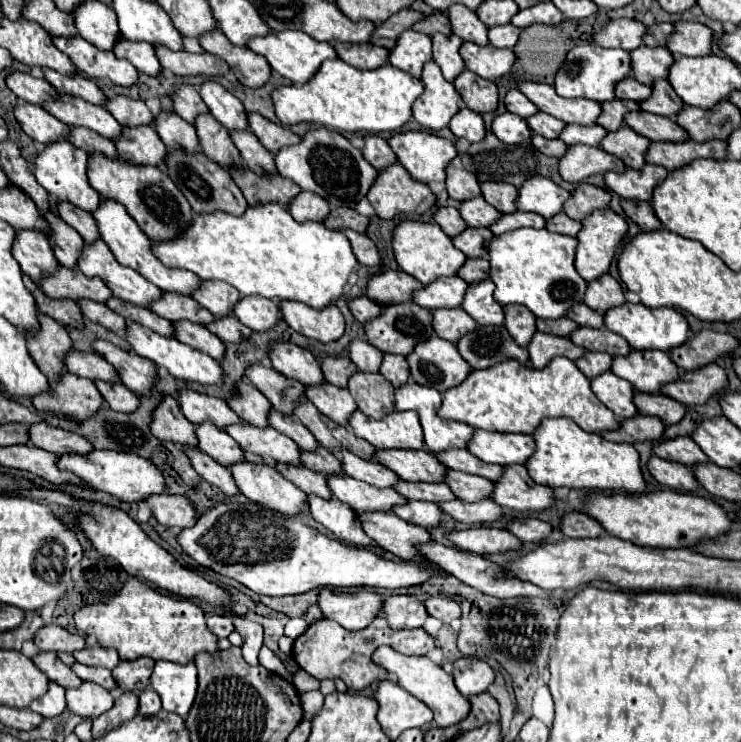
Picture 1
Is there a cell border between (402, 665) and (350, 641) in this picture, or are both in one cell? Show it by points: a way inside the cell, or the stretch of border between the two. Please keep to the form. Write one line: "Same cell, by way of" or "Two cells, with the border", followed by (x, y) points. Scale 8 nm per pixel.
Two cells, with the border (391, 680), (389, 671), (385, 670), (382, 666), (377, 666), (371, 660), (373, 652), (379, 646), (390, 646), (393, 650), (404, 655), (426, 655)

